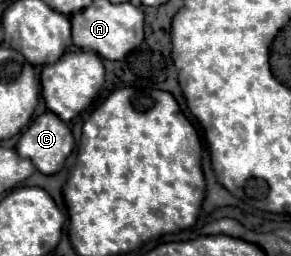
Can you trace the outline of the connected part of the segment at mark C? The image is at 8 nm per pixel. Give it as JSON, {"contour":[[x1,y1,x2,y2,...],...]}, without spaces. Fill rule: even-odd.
{"contour":[[52,112,38,116,16,144,16,152,32,160,42,174,58,172,72,148,74,138,70,128]]}

